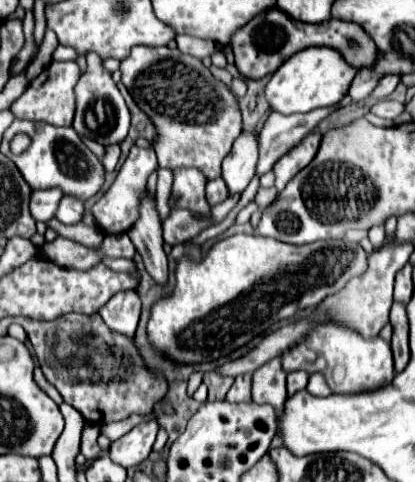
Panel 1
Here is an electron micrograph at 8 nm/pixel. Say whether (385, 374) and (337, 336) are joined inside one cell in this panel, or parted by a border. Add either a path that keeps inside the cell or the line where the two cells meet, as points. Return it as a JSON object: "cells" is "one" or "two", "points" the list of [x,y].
{"cells":"one","points":[[365,356]]}

